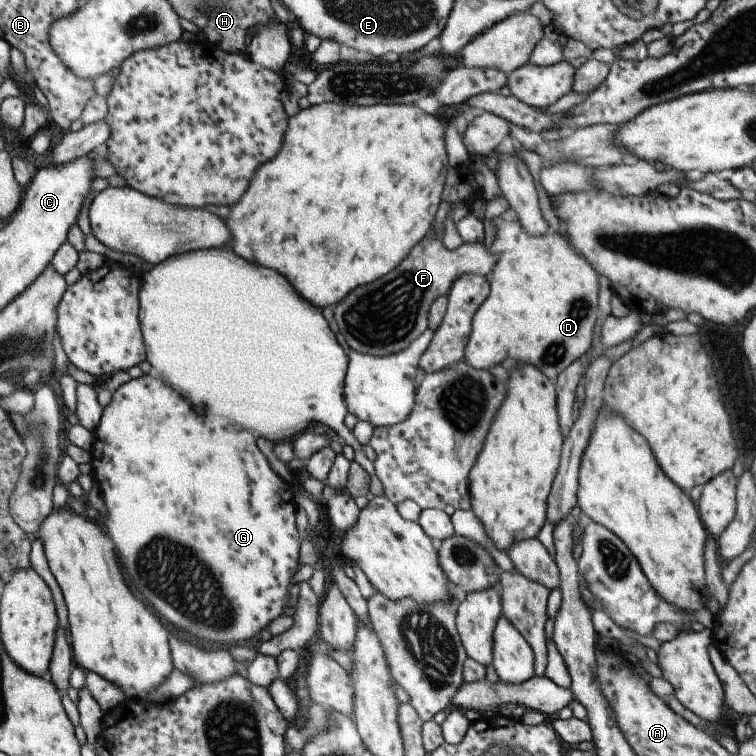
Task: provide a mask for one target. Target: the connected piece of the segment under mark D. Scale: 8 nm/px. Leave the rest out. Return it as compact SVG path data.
M509 217L495 218L495 236L491 251L497 253L496 263L488 275L489 294L477 308L471 321L469 342L465 346L467 366L488 370L503 360L521 360L537 366L553 383L557 376L589 349L595 320L599 317L597 292L598 274L592 266L570 248L565 236L549 230L541 236L529 236Z

